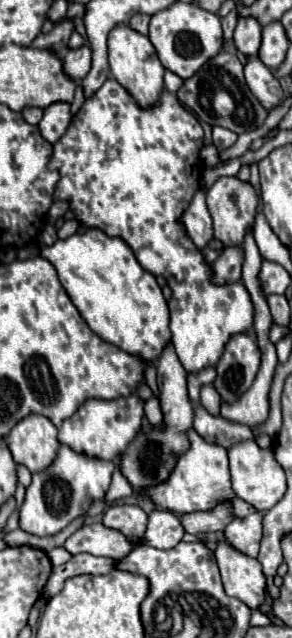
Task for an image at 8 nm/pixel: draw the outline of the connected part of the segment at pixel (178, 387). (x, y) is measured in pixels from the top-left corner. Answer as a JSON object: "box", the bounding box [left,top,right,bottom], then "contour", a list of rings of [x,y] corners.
{"box":[118,347,194,493],"contour":[[[166,347],[160,359],[156,361],[158,369],[158,389],[160,389],[160,409],[162,409],[162,425],[154,427],[150,425],[148,431],[140,429],[134,441],[118,455],[118,467],[126,481],[132,485],[132,489],[146,493],[150,487],[158,485],[158,481],[166,481],[170,477],[170,469],[174,469],[174,453],[186,453],[190,449],[190,441],[186,441],[186,429],[192,429],[194,421],[194,409],[192,401],[188,397],[188,385],[182,363],[178,361],[174,347]]]}

